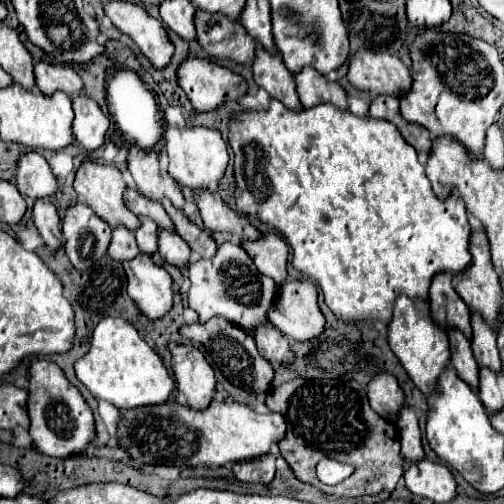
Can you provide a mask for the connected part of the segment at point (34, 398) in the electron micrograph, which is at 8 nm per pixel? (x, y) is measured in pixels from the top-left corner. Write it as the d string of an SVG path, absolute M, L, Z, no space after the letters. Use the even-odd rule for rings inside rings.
M34 359L28 369L30 385L28 385L28 415L30 415L30 437L34 439L36 447L50 457L70 457L84 453L86 445L92 443L94 431L94 417L80 395L80 391L64 377L62 369L54 361ZM66 431L70 437L66 439Z

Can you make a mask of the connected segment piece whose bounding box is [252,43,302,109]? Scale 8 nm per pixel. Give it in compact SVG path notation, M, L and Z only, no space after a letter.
M256 43L256 59L252 63L254 81L264 87L270 97L284 101L290 109L302 109L300 101L296 99L296 83L292 73L284 67L284 61L278 53L270 53L260 43Z

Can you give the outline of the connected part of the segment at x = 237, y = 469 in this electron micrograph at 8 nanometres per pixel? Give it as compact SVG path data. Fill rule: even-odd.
M274 453L260 455L242 463L234 463L234 475L244 483L264 483L268 485L274 479Z

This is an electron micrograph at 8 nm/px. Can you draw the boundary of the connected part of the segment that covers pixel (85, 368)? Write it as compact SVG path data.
M108 317L96 325L88 353L74 363L74 369L76 377L90 389L94 397L106 399L118 409L164 403L174 389L174 381L170 379L162 359L140 337L134 325L122 317Z

